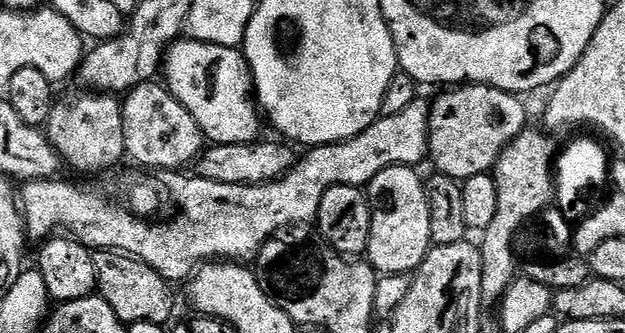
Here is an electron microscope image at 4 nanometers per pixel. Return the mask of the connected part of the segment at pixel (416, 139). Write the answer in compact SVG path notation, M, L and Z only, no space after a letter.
M417 98L414 102L410 102L410 106L406 106L406 110L402 110L402 114L394 114L393 116L380 116L377 120L375 120L375 122L373 124L371 124L369 126L369 128L367 128L366 130L362 130L354 138L350 138L349 140L343 140L342 142L338 142L337 144L322 144L322 145L319 145L319 146L309 147L307 149L307 151L305 151L305 152L308 152L308 153L306 153L305 156L304 156L304 153L303 153L303 155L301 155L299 157L299 159L297 159L296 165L293 166L289 170L289 172L287 172L287 174L285 174L284 178L282 180L276 180L272 184L239 184L238 186L230 186L226 182L210 182L206 178L202 178L201 176L197 176L195 174L189 174L189 176L184 176L184 175L188 175L188 174L185 174L183 171L180 171L180 170L177 170L175 172L161 171L159 173L159 176L160 176L161 182L164 183L164 188L165 189L163 188L163 191L166 193L166 196L167 196L166 191L168 191L169 198L172 199L174 203L176 203L176 208L177 208L178 211L180 211L180 213L178 213L177 216L173 218L173 220L168 220L168 221L165 222L165 224L152 224L152 223L156 223L156 222L153 222L151 219L133 214L131 211L129 211L129 209L127 207L124 207L125 208L124 209L124 208L119 208L119 206L116 205L116 204L111 204L111 202L108 201L106 197L99 196L99 194L96 193L96 192L87 192L86 189L79 188L79 186L76 185L76 184L67 184L67 182L64 181L64 178L53 178L53 179L50 179L50 180L30 180L30 181L27 181L27 183L25 183L23 185L23 187L21 187L19 189L19 192L18 192L18 203L19 203L19 205L22 209L22 215L24 217L24 231L26 233L27 239L29 241L36 240L35 242L43 242L43 241L57 235L57 233L61 232L61 233L64 233L64 234L67 234L67 235L71 236L72 239L79 242L82 246L86 246L87 248L91 248L93 250L107 250L107 251L110 251L110 252L123 252L125 256L133 256L133 258L135 258L135 260L141 260L142 262L146 262L146 266L150 266L154 270L158 270L158 274L162 274L162 278L164 280L167 280L169 282L175 282L175 280L181 280L181 282L184 282L184 281L187 281L189 279L189 277L191 277L192 273L195 272L196 269L199 268L201 264L207 264L209 262L216 262L216 261L220 261L220 262L248 262L248 261L251 261L253 259L253 257L255 257L256 253L260 251L260 248L263 246L263 244L265 244L265 242L267 242L270 239L273 239L273 237L275 237L277 235L277 233L279 233L279 232L276 232L276 231L278 231L279 228L286 227L287 224L309 224L309 225L311 225L313 223L313 221L315 221L316 215L318 214L318 206L322 202L322 194L326 194L326 190L330 190L336 184L341 184L342 186L354 186L355 188L358 188L358 187L361 187L361 186L368 185L373 180L373 178L376 177L378 175L378 173L381 172L381 170L383 170L383 168L398 168L398 167L401 167L401 166L420 166L420 163L422 163L423 160L424 160L424 163L425 163L426 157L428 156L428 109L429 109L429 107L430 107L430 104L429 104L429 101L427 99L424 101L424 98Z

